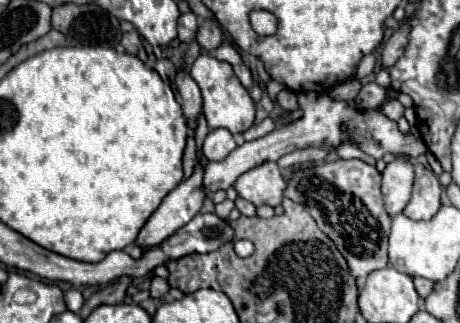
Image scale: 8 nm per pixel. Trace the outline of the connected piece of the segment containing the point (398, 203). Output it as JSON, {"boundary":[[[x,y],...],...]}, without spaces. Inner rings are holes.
{"boundary":[[[397,156],[393,162],[385,166],[381,172],[383,176],[383,198],[385,208],[389,216],[401,214],[407,200],[411,198],[411,186],[413,186],[413,166],[407,156]]]}

